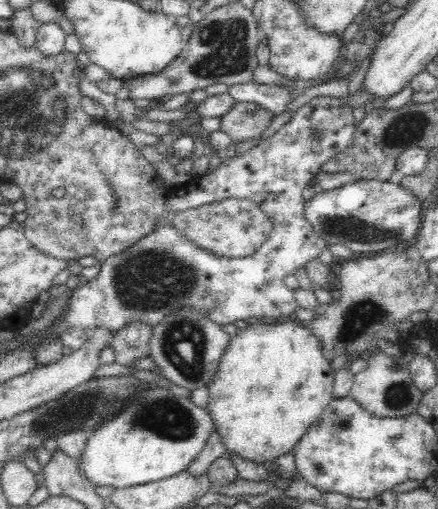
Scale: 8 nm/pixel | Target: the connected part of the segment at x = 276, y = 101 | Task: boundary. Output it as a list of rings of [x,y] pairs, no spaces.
[[[249,82],[231,85],[227,93],[235,102],[255,103],[276,115],[282,113],[285,106],[292,101],[289,99],[289,90],[291,88]]]

